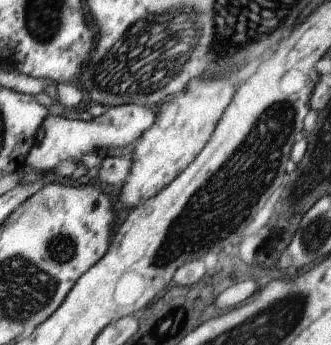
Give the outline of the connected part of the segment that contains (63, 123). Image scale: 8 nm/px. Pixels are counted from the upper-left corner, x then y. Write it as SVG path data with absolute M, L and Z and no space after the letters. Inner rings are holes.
M136 103L109 107L104 114L88 121L48 115L41 126L45 137L29 154L28 168L50 172L54 166L66 160L80 163L80 160L92 150L103 148L107 151L118 146L128 146L131 142L137 142L147 130L154 126L157 115L157 108Z

